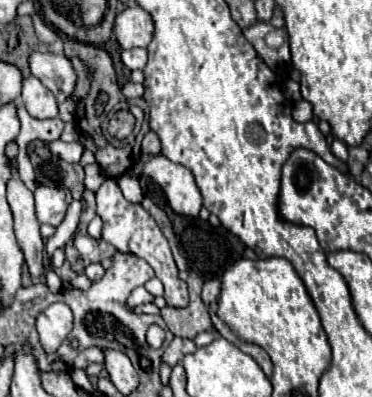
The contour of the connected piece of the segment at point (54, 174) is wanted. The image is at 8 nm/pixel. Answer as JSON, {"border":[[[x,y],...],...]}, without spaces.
{"border":[[[46,148],[32,154],[32,166],[36,172],[36,182],[44,186],[62,186],[72,192],[74,200],[82,198],[84,192],[84,170],[80,164],[68,164],[50,156]]]}

